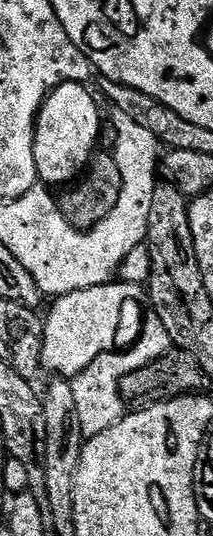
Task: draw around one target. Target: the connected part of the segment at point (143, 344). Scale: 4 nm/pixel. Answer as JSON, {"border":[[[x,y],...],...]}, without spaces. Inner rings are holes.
{"border":[[[153,312],[145,315],[143,325],[146,327],[146,335],[137,335],[137,341],[130,349],[115,348],[109,354],[96,356],[96,360],[92,360],[92,364],[88,364],[88,368],[84,368],[84,372],[80,372],[70,382],[72,397],[76,400],[76,412],[80,416],[83,439],[100,436],[100,432],[108,432],[108,428],[112,428],[112,424],[116,424],[127,413],[120,396],[120,380],[124,380],[128,372],[136,372],[140,360],[159,358],[172,348],[164,324],[160,324]]]}

